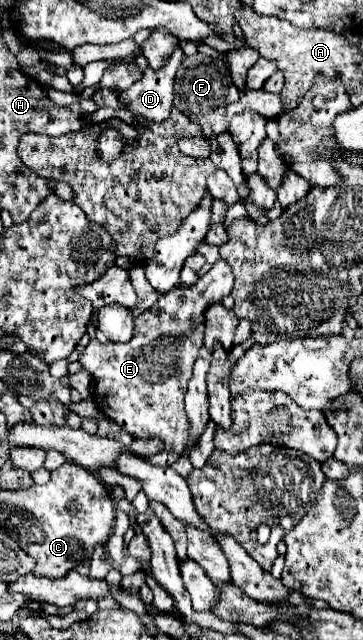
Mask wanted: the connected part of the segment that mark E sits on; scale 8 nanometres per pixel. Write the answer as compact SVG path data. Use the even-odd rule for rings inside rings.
M218 260L192 288L178 286L168 294L162 294L160 300L146 312L136 318L134 336L126 344L102 344L96 338L88 342L80 354L80 370L86 370L94 378L94 398L96 406L110 420L120 424L134 438L160 436L166 442L166 450L180 454L184 448L184 436L188 436L188 418L184 416L184 394L188 390L188 380L192 378L192 366L196 362L198 350L204 346L204 312L210 304L222 302L234 286L234 274L226 260Z

